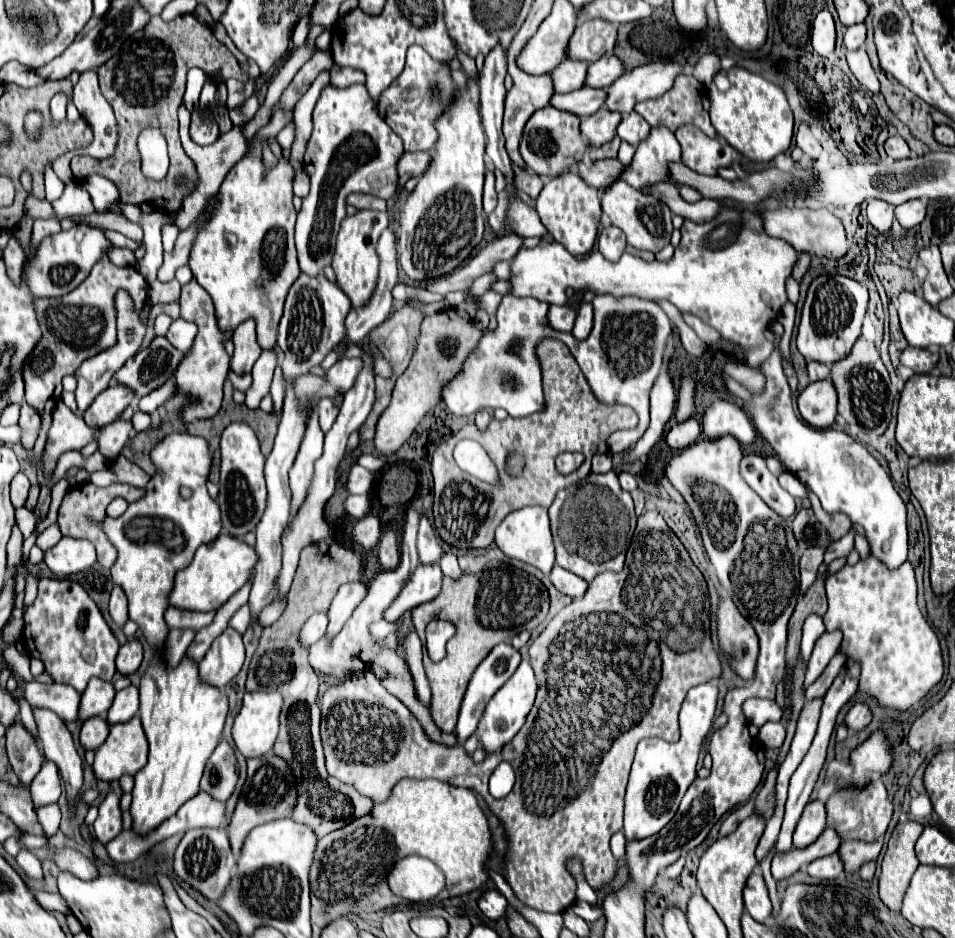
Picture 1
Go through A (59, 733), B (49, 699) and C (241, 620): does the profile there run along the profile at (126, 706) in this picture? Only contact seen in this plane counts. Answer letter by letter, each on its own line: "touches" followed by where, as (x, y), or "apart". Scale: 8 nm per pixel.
A: apart
B: apart
C: apart

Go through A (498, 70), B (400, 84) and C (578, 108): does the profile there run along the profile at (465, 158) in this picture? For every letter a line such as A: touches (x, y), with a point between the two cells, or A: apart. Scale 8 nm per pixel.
A: touches (480, 120)
B: touches (440, 118)
C: apart

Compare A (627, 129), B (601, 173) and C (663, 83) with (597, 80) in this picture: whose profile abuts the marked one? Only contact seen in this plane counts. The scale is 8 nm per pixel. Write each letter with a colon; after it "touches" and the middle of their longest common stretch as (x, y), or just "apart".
A: apart
B: apart
C: touches (616, 79)

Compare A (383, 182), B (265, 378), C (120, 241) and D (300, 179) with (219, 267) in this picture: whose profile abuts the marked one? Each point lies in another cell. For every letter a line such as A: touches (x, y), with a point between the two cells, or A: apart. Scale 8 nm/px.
A: touches (295, 244)
B: touches (270, 350)
C: apart
D: touches (292, 182)

